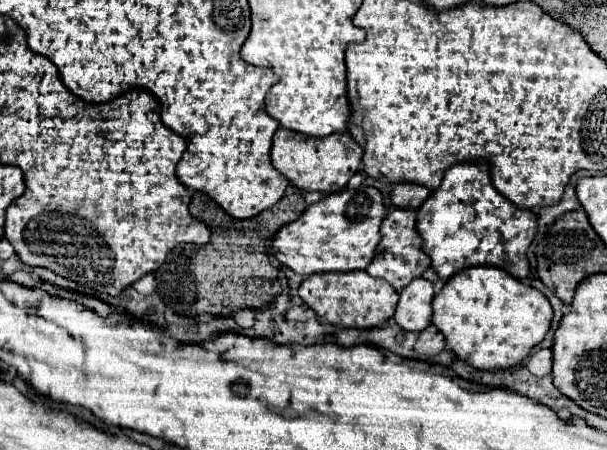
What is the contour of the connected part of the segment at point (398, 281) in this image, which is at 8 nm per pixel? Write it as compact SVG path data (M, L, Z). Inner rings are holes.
M397 208L393 212L389 212L381 224L383 238L375 250L375 258L367 266L367 272L371 276L387 280L397 292L403 290L413 278L421 278L423 272L431 266L431 258L421 250L421 236L419 236L415 224L417 224L417 212L415 210Z

